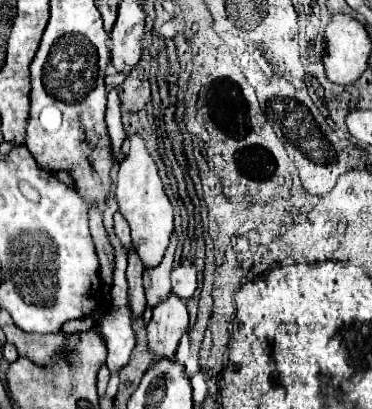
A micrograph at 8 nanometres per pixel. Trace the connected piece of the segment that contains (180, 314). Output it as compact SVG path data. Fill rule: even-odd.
M170 294L160 306L154 308L152 320L146 326L148 350L154 354L154 360L162 358L172 360L186 328L188 328L186 304L184 300Z

